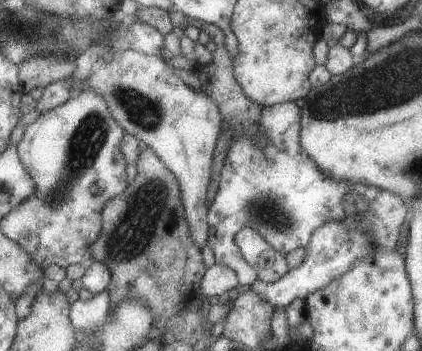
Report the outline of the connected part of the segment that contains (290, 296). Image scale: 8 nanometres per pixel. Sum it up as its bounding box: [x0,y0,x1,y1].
[250,220,374,308]

